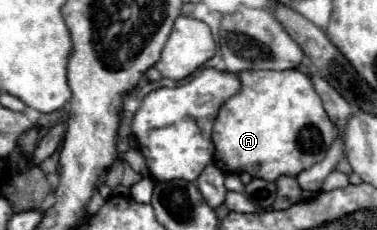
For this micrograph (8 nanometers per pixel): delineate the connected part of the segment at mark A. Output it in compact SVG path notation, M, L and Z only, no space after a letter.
M248 70L248 72L240 72L238 74L242 86L240 86L240 92L234 94L230 100L226 100L222 106L220 106L220 112L218 112L218 118L214 122L214 128L212 128L212 142L214 142L214 164L218 168L222 168L222 172L226 174L236 174L236 172L248 172L252 178L262 178L262 180L276 180L278 176L282 174L288 174L288 176L298 176L302 170L308 170L310 166L314 166L316 162L320 162L324 158L324 154L328 152L330 144L334 142L334 126L330 122L330 118L326 116L324 108L322 108L322 100L320 96L316 94L314 86L312 86L312 80L300 72L300 70L284 70L284 72L276 72L276 70Z

